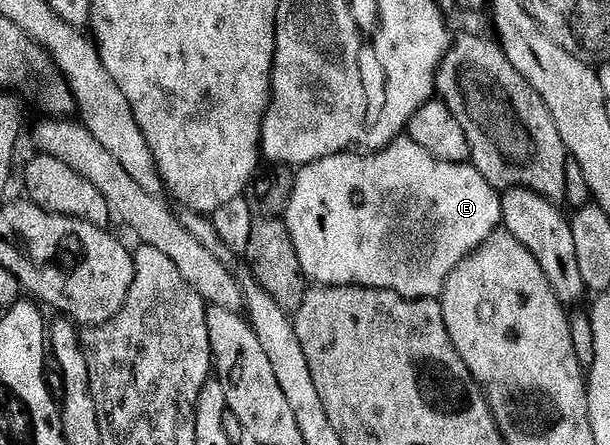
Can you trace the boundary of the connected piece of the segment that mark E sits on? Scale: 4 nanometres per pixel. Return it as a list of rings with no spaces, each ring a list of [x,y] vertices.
[[[403,135],[400,136],[398,141],[392,141],[391,144],[386,145],[383,149],[376,149],[374,151],[367,151],[360,155],[355,151],[348,151],[345,153],[338,153],[336,157],[326,157],[320,161],[314,161],[311,165],[302,166],[296,172],[295,186],[293,187],[293,199],[289,199],[289,207],[287,208],[287,216],[285,218],[287,223],[287,229],[291,232],[291,238],[293,239],[293,247],[297,247],[297,259],[301,263],[303,268],[303,276],[308,282],[314,283],[316,286],[322,287],[324,285],[359,285],[363,289],[384,289],[385,291],[393,291],[397,295],[402,297],[408,297],[411,301],[426,301],[428,299],[439,299],[443,296],[443,288],[445,283],[449,279],[449,275],[453,275],[453,271],[463,260],[467,258],[473,251],[480,249],[487,240],[496,233],[496,231],[502,226],[503,223],[503,199],[500,190],[497,190],[491,186],[488,181],[479,171],[475,169],[475,166],[470,163],[464,163],[458,165],[457,163],[445,163],[441,159],[437,159],[433,155],[429,155],[429,151],[425,151],[425,147],[417,147],[417,143],[413,143],[411,138]]]

